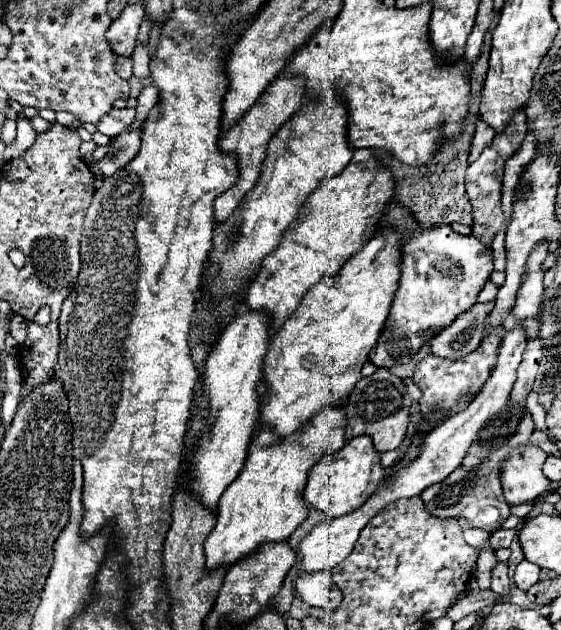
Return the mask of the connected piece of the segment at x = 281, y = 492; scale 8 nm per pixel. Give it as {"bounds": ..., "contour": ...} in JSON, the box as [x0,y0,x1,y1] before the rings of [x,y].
{"bounds":[205,406,345,570],"contour":[[[331,406],[317,414],[297,434],[287,438],[275,436],[269,428],[261,428],[257,438],[249,444],[249,454],[239,476],[227,486],[217,508],[217,524],[205,540],[207,570],[227,568],[239,560],[259,552],[263,544],[285,542],[295,528],[307,518],[309,508],[303,500],[309,470],[313,464],[341,450],[345,444],[343,408]]]}

